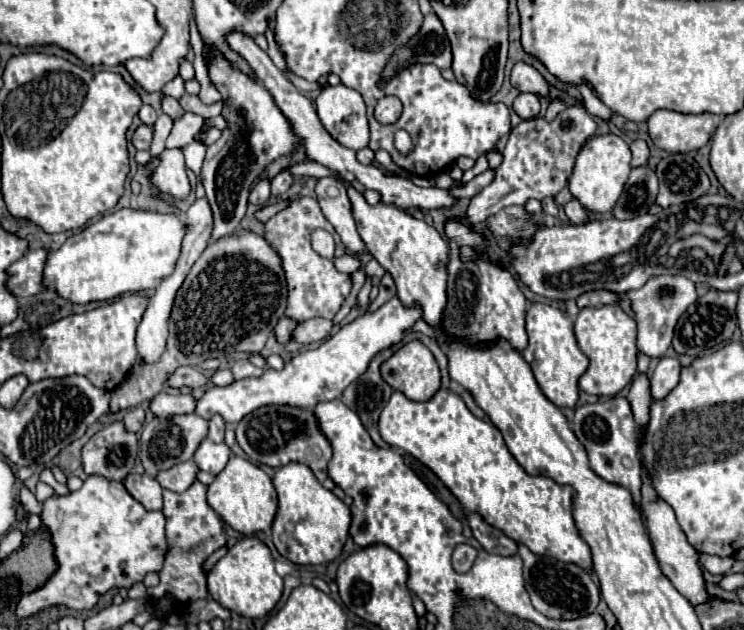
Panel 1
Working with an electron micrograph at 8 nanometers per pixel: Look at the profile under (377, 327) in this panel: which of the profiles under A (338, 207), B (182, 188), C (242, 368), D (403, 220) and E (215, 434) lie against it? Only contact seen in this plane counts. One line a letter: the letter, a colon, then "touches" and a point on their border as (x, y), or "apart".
A: apart
B: apart
C: touches (250, 377)
D: touches (411, 303)
E: touches (221, 416)

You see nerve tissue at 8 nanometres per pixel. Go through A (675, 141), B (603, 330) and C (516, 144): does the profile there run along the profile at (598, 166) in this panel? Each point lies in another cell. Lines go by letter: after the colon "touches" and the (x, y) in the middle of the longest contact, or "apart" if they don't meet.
A: apart
B: apart
C: touches (576, 156)

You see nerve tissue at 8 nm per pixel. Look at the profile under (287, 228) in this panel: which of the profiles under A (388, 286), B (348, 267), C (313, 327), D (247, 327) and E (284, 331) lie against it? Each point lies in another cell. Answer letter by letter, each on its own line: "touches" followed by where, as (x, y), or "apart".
A: apart
B: touches (338, 270)
C: touches (317, 317)
D: touches (282, 269)
E: touches (292, 317)

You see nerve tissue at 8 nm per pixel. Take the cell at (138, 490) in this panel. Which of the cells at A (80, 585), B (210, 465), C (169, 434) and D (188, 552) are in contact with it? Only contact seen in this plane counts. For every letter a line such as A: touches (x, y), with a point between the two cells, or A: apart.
A: touches (137, 499)
B: apart
C: touches (147, 474)
D: touches (161, 500)

